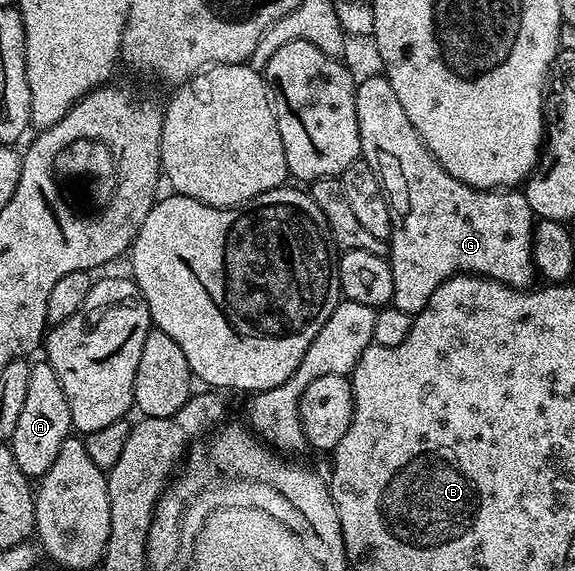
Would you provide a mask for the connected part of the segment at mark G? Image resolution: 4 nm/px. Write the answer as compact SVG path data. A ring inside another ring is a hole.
M376 74L369 79L356 83L356 95L354 96L354 112L358 116L358 136L360 137L360 152L363 161L372 165L374 172L380 175L380 185L384 188L384 194L388 197L388 207L392 213L392 236L390 239L390 261L392 264L392 275L394 276L394 292L392 302L402 312L417 315L423 310L424 305L434 296L434 292L446 279L456 274L479 274L481 278L492 278L507 286L517 288L528 288L533 285L532 278L537 277L536 266L532 263L532 227L534 215L530 204L523 192L516 188L501 188L498 190L477 190L474 186L468 186L462 180L450 176L446 168L438 164L438 160L426 148L426 144L418 136L414 124L410 124L410 116L406 116L406 108L398 104L398 96L394 96L394 88L388 79Z

